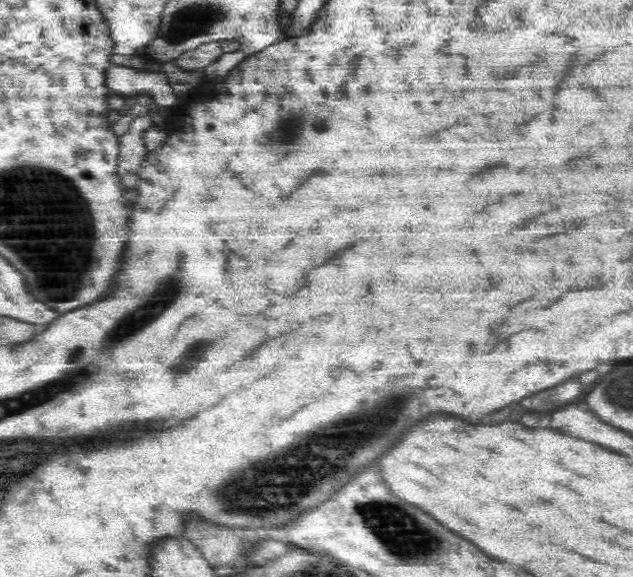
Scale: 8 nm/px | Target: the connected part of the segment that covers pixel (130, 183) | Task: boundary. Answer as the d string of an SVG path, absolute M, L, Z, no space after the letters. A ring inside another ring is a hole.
M126 131L117 137L118 155L116 155L116 176L119 183L127 188L136 187L138 183L138 167L142 157L146 155L146 146L143 143L142 131Z

